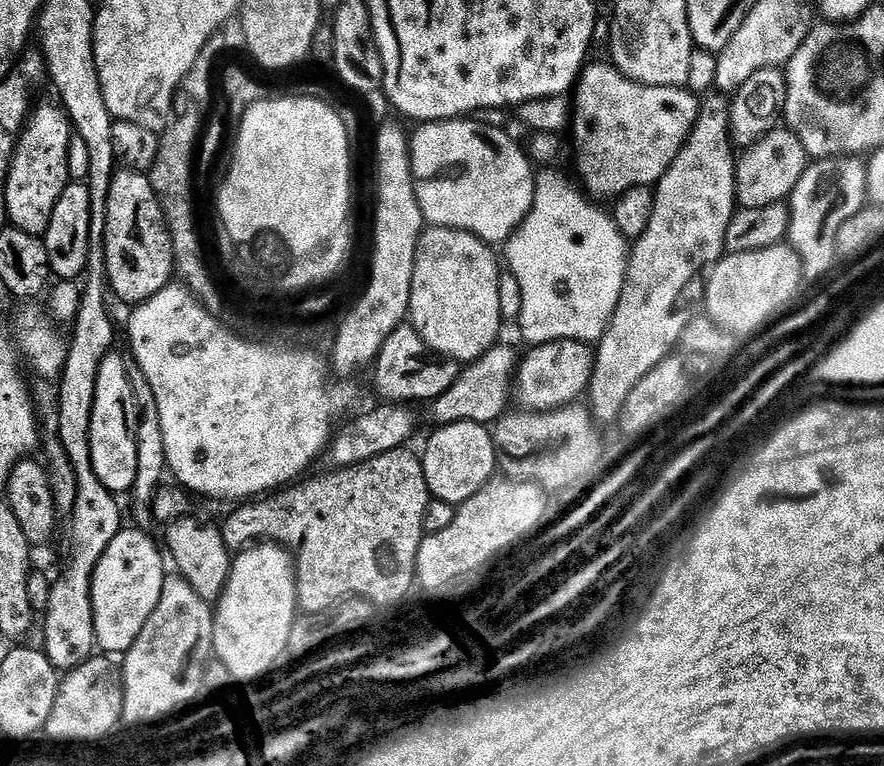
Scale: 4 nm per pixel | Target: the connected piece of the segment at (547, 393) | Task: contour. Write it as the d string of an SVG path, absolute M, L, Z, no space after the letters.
M552 340L548 344L537 344L528 357L523 357L514 377L514 400L526 412L553 412L559 408L577 403L587 393L588 383L592 380L592 371L596 365L595 351L583 340Z

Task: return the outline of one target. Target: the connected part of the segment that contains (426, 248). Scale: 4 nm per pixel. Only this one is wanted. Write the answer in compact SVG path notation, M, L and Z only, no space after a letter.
M435 226L421 235L416 247L408 310L410 323L435 352L451 360L477 360L501 339L498 282L502 268L496 265L492 252L495 251L474 234Z

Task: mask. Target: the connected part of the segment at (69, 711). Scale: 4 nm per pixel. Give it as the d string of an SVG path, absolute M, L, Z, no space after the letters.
M93 654L88 660L82 662L72 671L69 671L61 679L60 689L54 702L54 710L50 710L52 734L47 738L49 741L60 742L61 740L68 740L67 742L84 742L88 737L98 736L105 729L112 727L113 721L116 720L117 709L120 708L120 701L123 699L122 676L118 671L117 665L115 668L108 660L111 659L107 655Z

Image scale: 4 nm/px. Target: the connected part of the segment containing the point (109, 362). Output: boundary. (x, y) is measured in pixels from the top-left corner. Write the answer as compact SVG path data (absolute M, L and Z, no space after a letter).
M109 354L100 364L94 386L93 413L90 416L89 448L98 482L115 494L131 493L138 478L138 442L136 441L134 383L128 377L124 360Z

